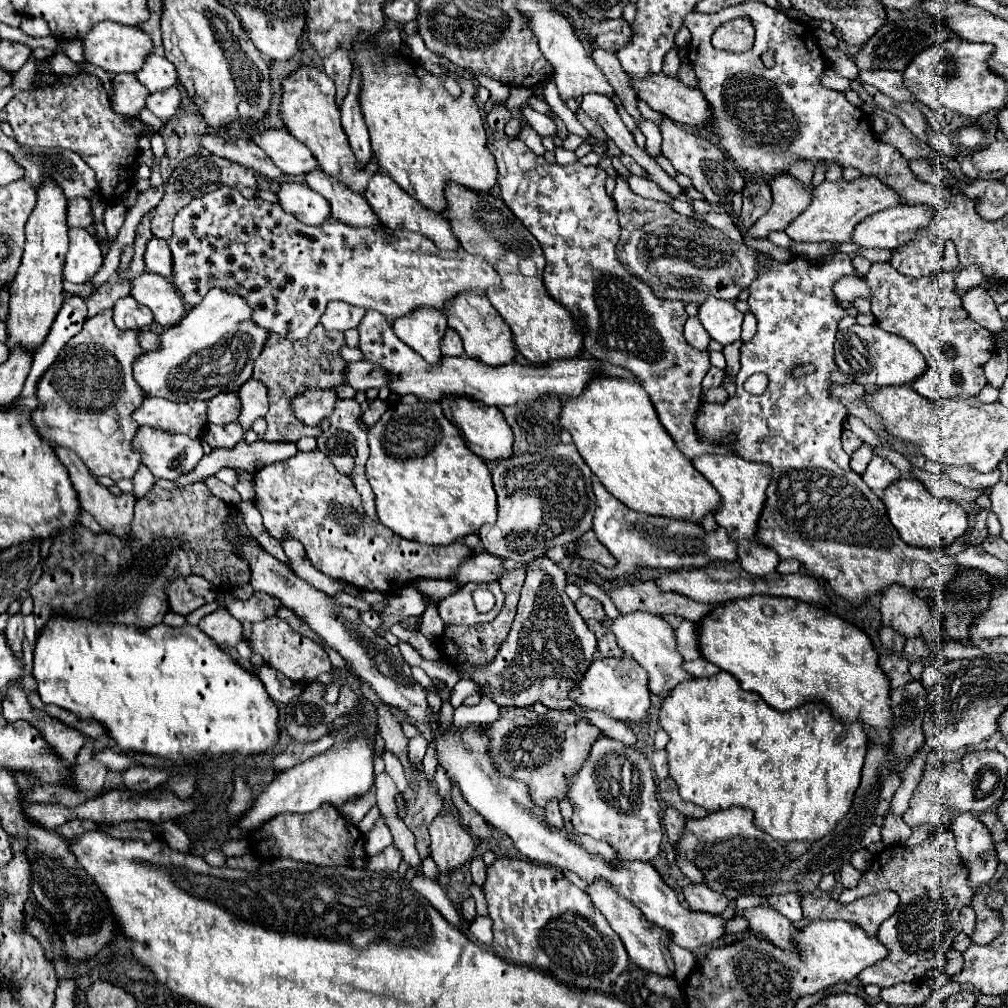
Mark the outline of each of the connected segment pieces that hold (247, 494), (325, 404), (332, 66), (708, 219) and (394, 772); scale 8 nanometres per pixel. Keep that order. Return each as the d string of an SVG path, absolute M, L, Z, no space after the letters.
M237 469L238 482L234 484L234 490L242 496L242 500L254 500L254 478L253 474Z
M308 390L306 394L300 394L296 402L292 402L292 408L304 424L318 426L324 418L330 418L336 400L336 390Z
M340 48L336 52L332 52L330 56L324 58L324 70L326 74L334 80L336 84L336 96L338 96L338 106L344 98L344 94L348 92L348 82L350 82L350 74L352 74L352 62L350 62L350 50Z
M706 214L702 220L704 220L706 224L710 224L710 226L714 226L714 228L718 228L718 230L726 232L732 240L736 242L743 241L742 234L736 230L734 222L732 222L726 214Z
M386 752L384 754L384 764L386 764L386 774L394 780L394 784L398 786L398 790L402 792L404 786L406 786L406 778L404 778L404 770L400 766L400 760L392 754L392 752Z

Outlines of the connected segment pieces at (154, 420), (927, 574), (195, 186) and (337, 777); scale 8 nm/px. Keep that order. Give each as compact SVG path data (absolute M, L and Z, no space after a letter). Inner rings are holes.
M144 398L140 410L136 410L132 418L136 418L140 426L200 438L206 426L206 412L208 412L206 400L168 402L166 398Z
M760 252L756 260L766 266L756 270L756 278L750 284L748 306L758 320L758 330L750 342L744 342L740 348L740 372L736 376L736 396L728 398L724 404L704 402L696 418L698 432L704 440L712 444L722 444L728 432L738 436L736 454L750 462L768 462L772 466L772 484L768 486L768 502L760 518L758 538L760 542L772 546L782 560L796 558L804 564L808 574L824 578L830 590L844 596L846 600L858 604L870 594L884 590L886 586L898 582L906 588L930 590L934 596L944 596L944 586L948 578L956 574L956 566L948 562L942 550L912 548L902 542L896 528L886 516L882 500L864 484L864 480L850 470L850 456L844 452L840 436L842 424L848 416L844 404L830 394L830 374L836 372L834 362L834 340L838 332L838 322L848 314L838 298L834 296L832 286L844 276L862 278L852 266L852 254L836 252L830 260L812 262L804 258L790 258L784 262L774 260L770 254ZM802 360L816 366L816 372L806 378L792 378L790 370ZM762 372L770 378L770 384L764 394L754 396L744 390L744 374Z
M202 152L200 156L194 158L186 158L184 162L180 162L174 170L174 180L168 180L168 188L164 192L164 198L160 200L160 204L154 208L152 212L152 222L150 222L150 230L156 238L172 238L172 220L174 216L188 204L194 200L194 196L204 196L220 186L234 186L244 198L254 198L256 194L256 176L252 170L230 162L226 158L220 158L212 152Z
M354 734L348 738L338 740L332 748L326 752L312 756L300 764L296 764L290 770L280 772L272 784L256 798L254 806L246 816L238 822L238 826L244 830L244 834L252 832L252 828L260 828L260 824L268 822L276 814L282 812L312 812L320 808L320 804L332 804L336 808L342 808L346 802L364 796L370 792L370 788L376 782L374 772L374 760L376 760L376 736L370 734Z

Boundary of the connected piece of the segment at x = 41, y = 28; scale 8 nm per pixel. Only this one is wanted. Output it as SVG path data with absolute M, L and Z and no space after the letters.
M24 16L24 18L22 18L20 28L22 28L22 32L26 32L28 36L34 36L34 38L42 38L42 36L48 36L48 34L50 34L48 22L46 22L46 20L42 20L42 18Z

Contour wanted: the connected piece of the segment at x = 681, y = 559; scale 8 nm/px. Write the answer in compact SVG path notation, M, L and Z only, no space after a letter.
M594 480L596 494L596 514L594 514L594 532L598 540L616 556L618 566L608 570L600 564L594 564L602 578L626 578L634 574L636 568L694 568L706 566L716 560L736 560L736 544L728 538L724 528L718 528L714 534L704 532L702 526L692 522L674 522L672 518L650 518L646 514L626 508L616 500L598 480Z

